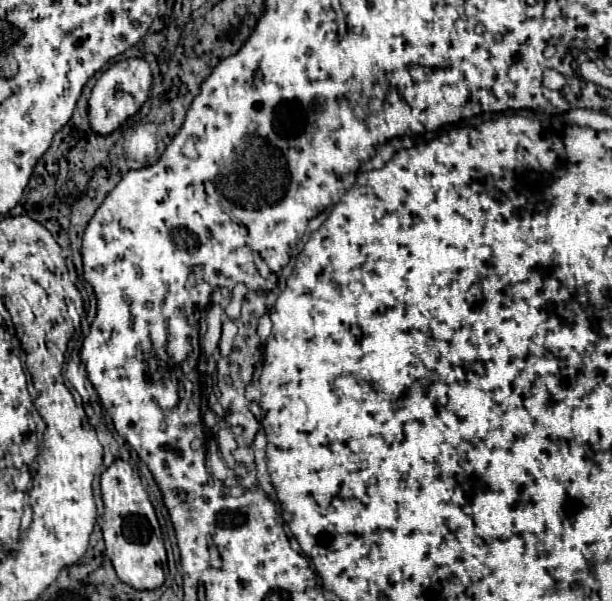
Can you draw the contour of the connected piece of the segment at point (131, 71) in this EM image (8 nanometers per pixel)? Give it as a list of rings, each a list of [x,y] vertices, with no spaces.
[[[125,58],[125,60],[119,60],[117,64],[113,64],[107,72],[103,72],[103,76],[93,86],[93,92],[89,98],[91,128],[103,136],[111,134],[115,128],[119,128],[129,116],[133,116],[143,106],[143,102],[149,96],[151,82],[153,82],[151,68],[143,58]]]

